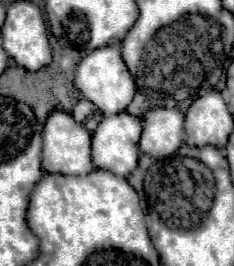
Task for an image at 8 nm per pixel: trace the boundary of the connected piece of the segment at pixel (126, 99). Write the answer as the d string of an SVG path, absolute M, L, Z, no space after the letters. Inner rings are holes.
M104 46L100 50L92 50L88 52L78 68L76 68L76 80L74 80L76 88L84 94L84 98L88 98L102 114L120 114L126 110L126 106L132 102L134 94L136 94L136 84L132 82L132 76L128 74L128 68L124 66L122 54L120 54L120 46Z

